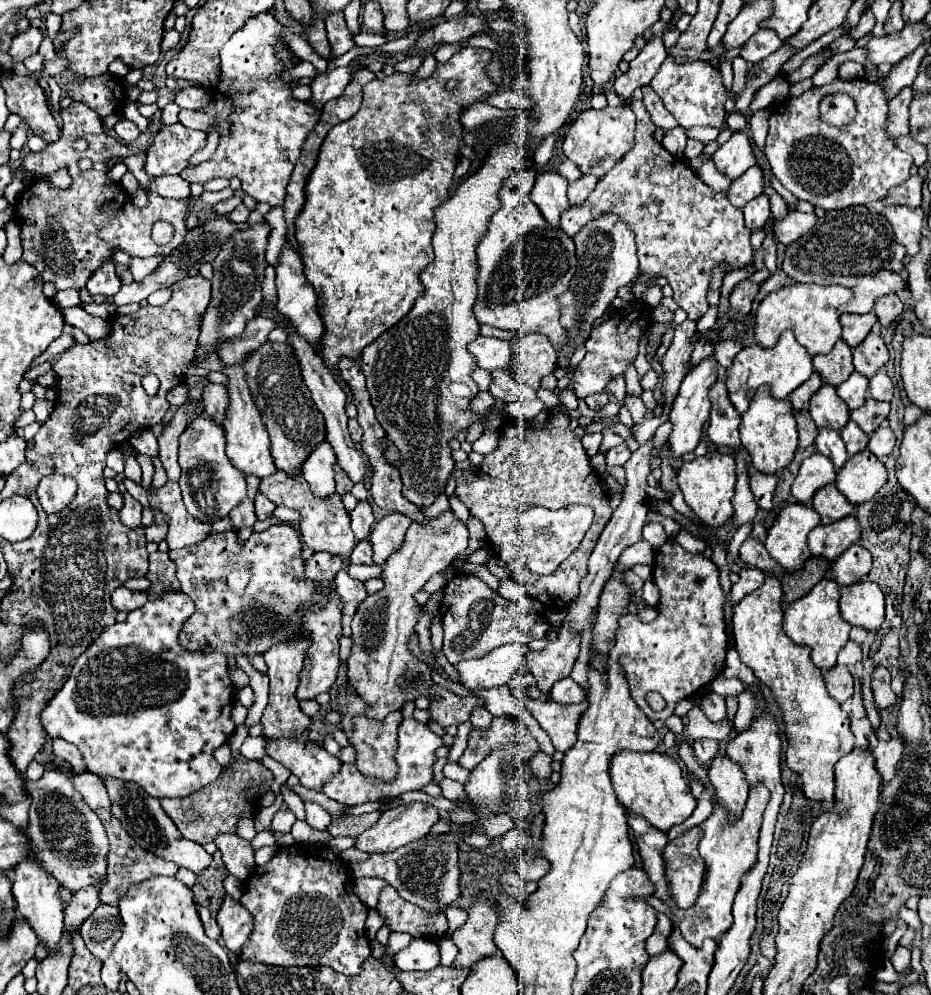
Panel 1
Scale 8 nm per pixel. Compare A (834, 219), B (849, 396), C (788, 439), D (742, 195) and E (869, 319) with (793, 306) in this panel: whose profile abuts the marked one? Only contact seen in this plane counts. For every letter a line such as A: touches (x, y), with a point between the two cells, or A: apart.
A: touches (831, 284)
B: apart
C: apart
D: apart
E: touches (841, 325)

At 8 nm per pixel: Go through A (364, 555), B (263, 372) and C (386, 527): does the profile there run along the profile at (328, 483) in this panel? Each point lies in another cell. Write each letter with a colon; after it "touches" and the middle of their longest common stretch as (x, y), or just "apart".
A: apart
B: touches (310, 452)
C: apart

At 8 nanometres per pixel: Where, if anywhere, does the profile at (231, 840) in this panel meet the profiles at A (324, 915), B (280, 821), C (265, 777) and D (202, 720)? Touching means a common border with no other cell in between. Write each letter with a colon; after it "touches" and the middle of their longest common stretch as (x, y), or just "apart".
A: touches (250, 874)
B: apart
C: touches (223, 833)
D: apart

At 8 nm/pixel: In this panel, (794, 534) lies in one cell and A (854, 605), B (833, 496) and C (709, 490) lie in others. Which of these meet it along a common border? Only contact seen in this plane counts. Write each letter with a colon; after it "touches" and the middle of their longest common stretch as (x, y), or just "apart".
A: apart
B: touches (817, 512)
C: apart

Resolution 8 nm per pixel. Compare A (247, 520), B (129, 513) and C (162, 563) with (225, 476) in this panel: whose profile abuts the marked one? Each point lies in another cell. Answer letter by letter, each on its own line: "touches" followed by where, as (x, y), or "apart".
A: touches (237, 505)
B: apart
C: apart

